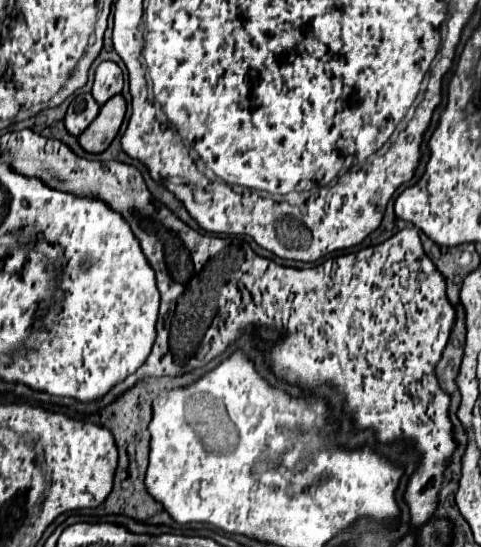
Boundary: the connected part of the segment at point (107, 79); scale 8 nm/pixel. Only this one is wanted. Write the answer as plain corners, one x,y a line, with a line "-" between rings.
103,61
95,71
95,83
91,89
95,101
99,101
103,105
103,103
107,103
107,99
121,93
121,89
123,89
121,67
115,65
113,61

